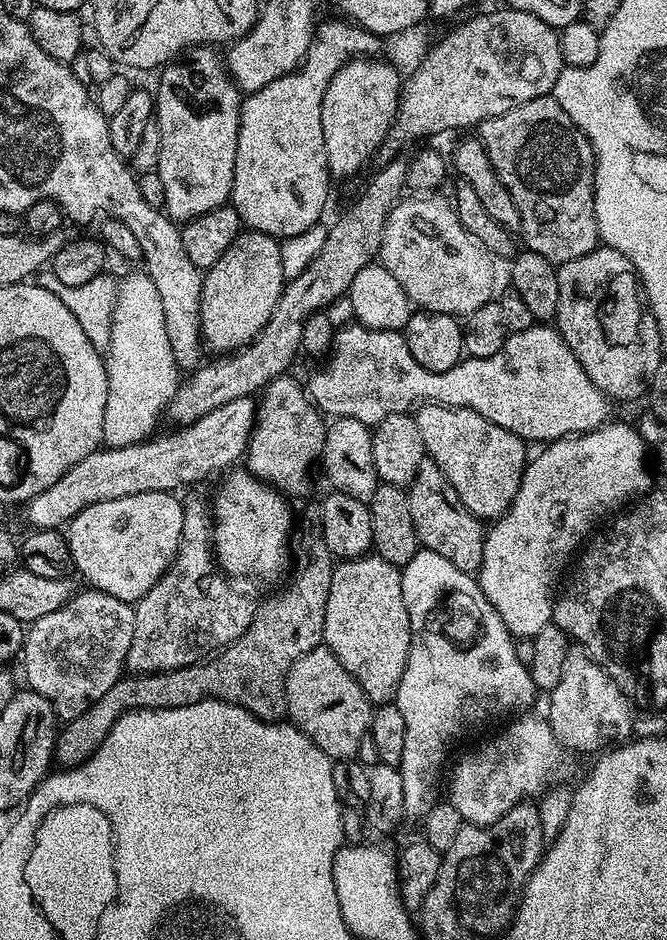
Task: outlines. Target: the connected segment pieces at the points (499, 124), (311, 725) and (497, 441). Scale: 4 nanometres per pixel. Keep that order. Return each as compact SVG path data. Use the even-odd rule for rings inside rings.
M551 95L539 96L506 114L498 114L478 125L478 138L492 163L492 169L502 178L514 206L518 206L520 232L527 251L542 254L557 266L590 254L601 243L596 221L596 156L592 152L592 141L562 110L562 106Z
M326 646L302 654L293 662L286 674L287 719L333 761L350 760L357 755L360 743L365 743L372 726L374 705L358 686L358 682L338 662L336 655Z
M423 403L415 409L414 415L425 453L438 462L442 474L450 486L454 486L464 505L484 522L503 516L516 497L524 465L530 459L523 442L508 429L511 427L489 422L470 407L449 403Z

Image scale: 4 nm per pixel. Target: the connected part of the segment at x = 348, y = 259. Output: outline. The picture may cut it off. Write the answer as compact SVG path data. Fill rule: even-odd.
M400 159L387 161L384 169L365 186L364 193L330 224L326 242L322 242L322 250L318 250L318 258L314 258L302 274L285 283L278 306L259 336L244 348L221 359L224 360L221 364L205 363L198 372L204 384L200 380L188 380L177 387L172 403L166 409L166 416L173 420L173 425L191 424L199 416L210 414L210 410L218 410L226 406L226 402L234 402L234 398L255 397L264 385L291 369L288 367L295 362L296 352L301 351L302 326L306 318L315 312L325 311L329 307L327 304L334 303L339 296L347 297L358 272L379 257L388 215L396 201L401 199L403 192L400 191L405 191L408 182L408 160Z

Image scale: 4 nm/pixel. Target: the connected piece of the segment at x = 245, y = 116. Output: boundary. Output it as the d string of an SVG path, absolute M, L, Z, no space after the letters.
M372 35L370 44L364 44L364 46L346 46L346 48L340 48L340 50L332 52L332 60L311 60L308 56L305 56L304 63L295 72L287 72L282 78L262 86L262 90L249 92L241 99L238 150L236 151L236 161L234 162L234 186L232 187L230 204L231 207L236 209L236 213L240 215L241 225L245 229L253 232L265 232L267 236L287 238L294 234L302 234L302 230L310 230L315 224L321 223L322 217L320 215L323 214L324 207L328 204L328 180L330 181L328 155L324 149L324 135L322 134L322 98L326 94L326 86L330 86L330 78L334 78L334 74L346 61L357 56L379 53L381 44L381 37Z

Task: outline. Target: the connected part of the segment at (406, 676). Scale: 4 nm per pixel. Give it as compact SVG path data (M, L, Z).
M421 547L414 554L414 558L410 558L410 562L403 565L400 581L402 582L402 598L408 615L408 629L412 632L412 645L408 651L408 661L404 667L404 673L398 686L398 694L394 701L398 706L398 710L402 710L402 718L406 718L406 743L402 749L402 762L398 767L402 774L404 815L408 818L411 818L411 816L423 818L438 803L439 796L436 795L439 792L441 795L442 780L440 784L440 775L444 772L444 759L447 758L448 751L452 748L452 740L458 739L471 724L476 724L479 720L488 720L491 716L508 716L507 718L512 718L517 714L527 713L531 709L528 707L535 702L536 696L538 697L538 689L534 681L532 681L532 675L528 672L528 665L518 662L516 640L512 633L509 632L508 627L502 622L498 610L494 610L494 606L490 606L486 594L480 589L479 579L473 573L458 570L458 566L454 566L454 562L449 562L447 558L442 558L442 554L434 554L434 550Z

